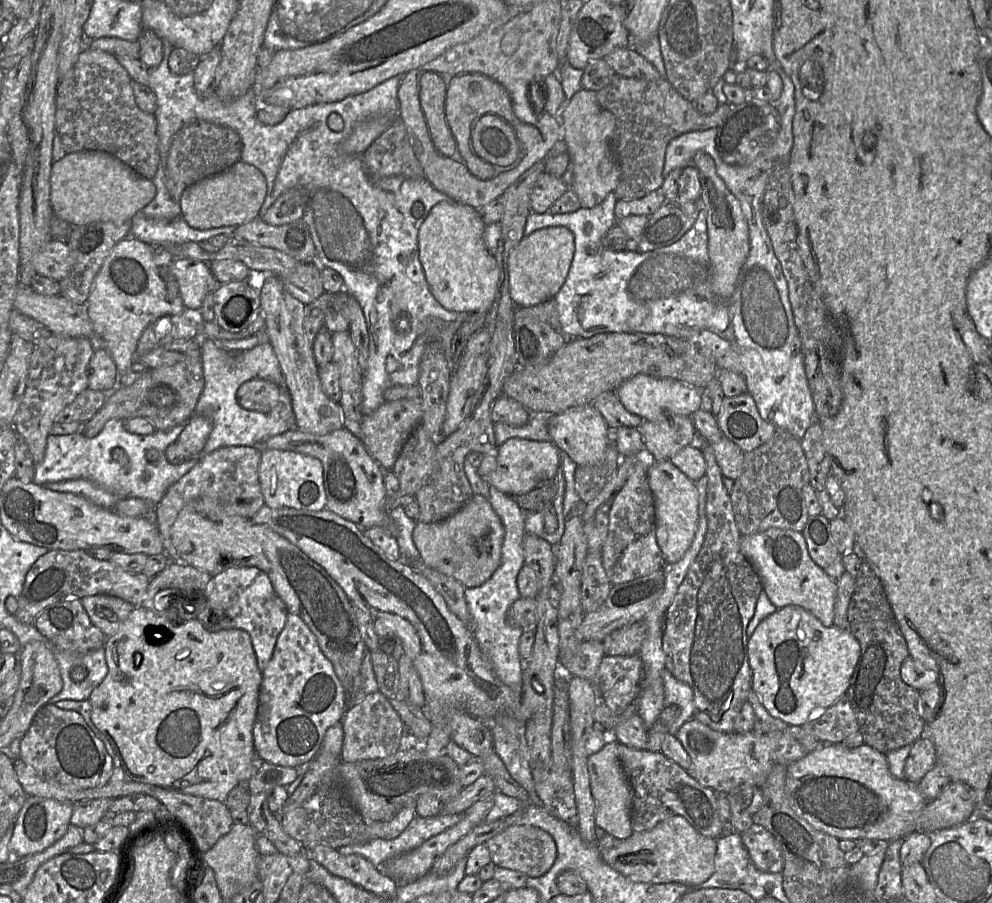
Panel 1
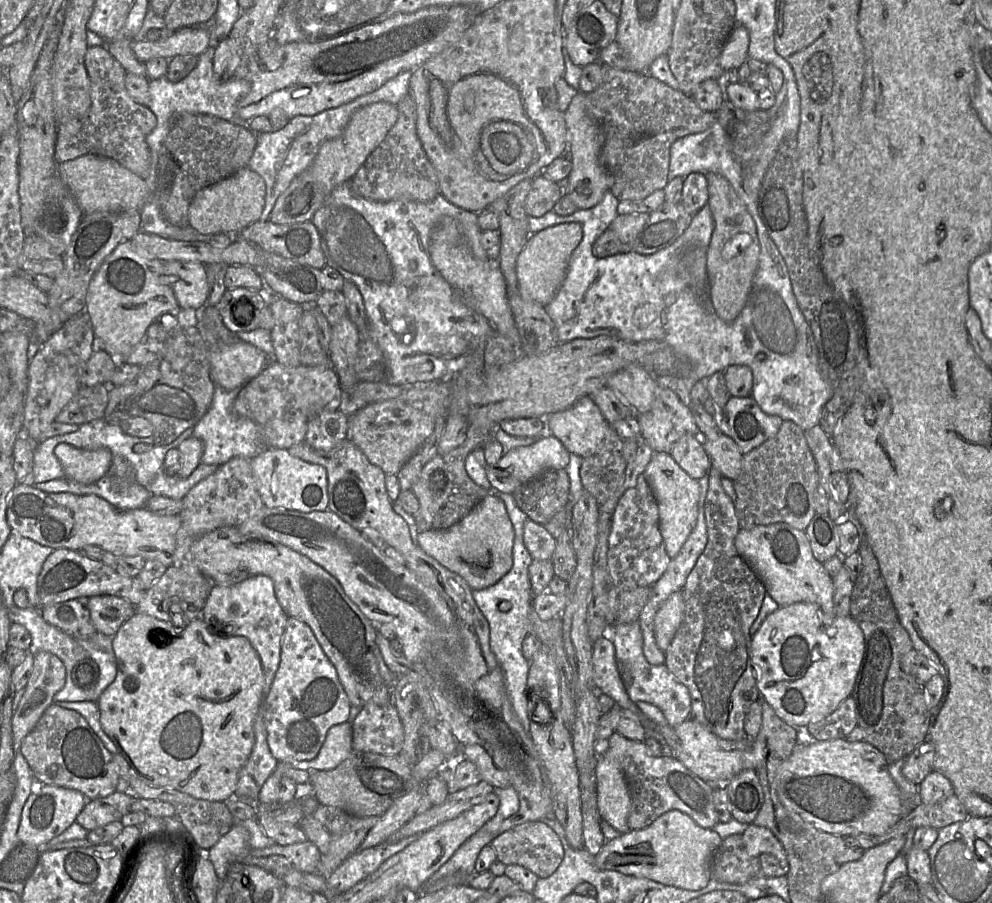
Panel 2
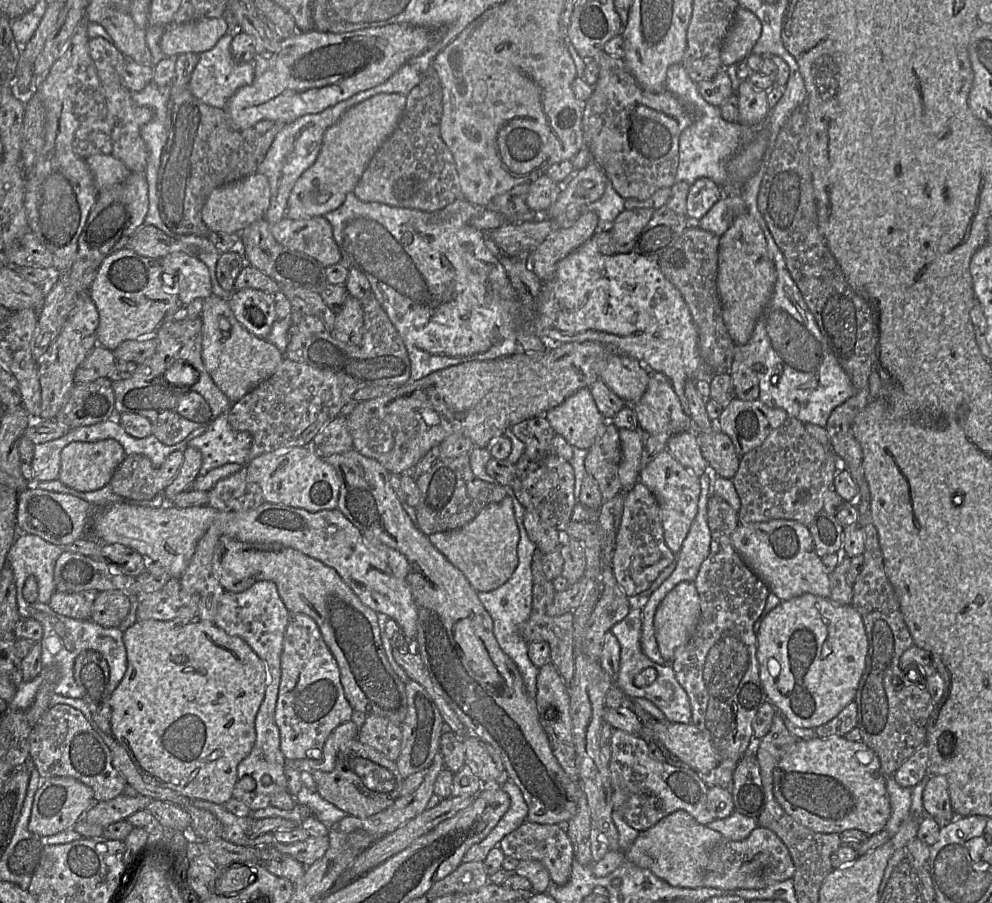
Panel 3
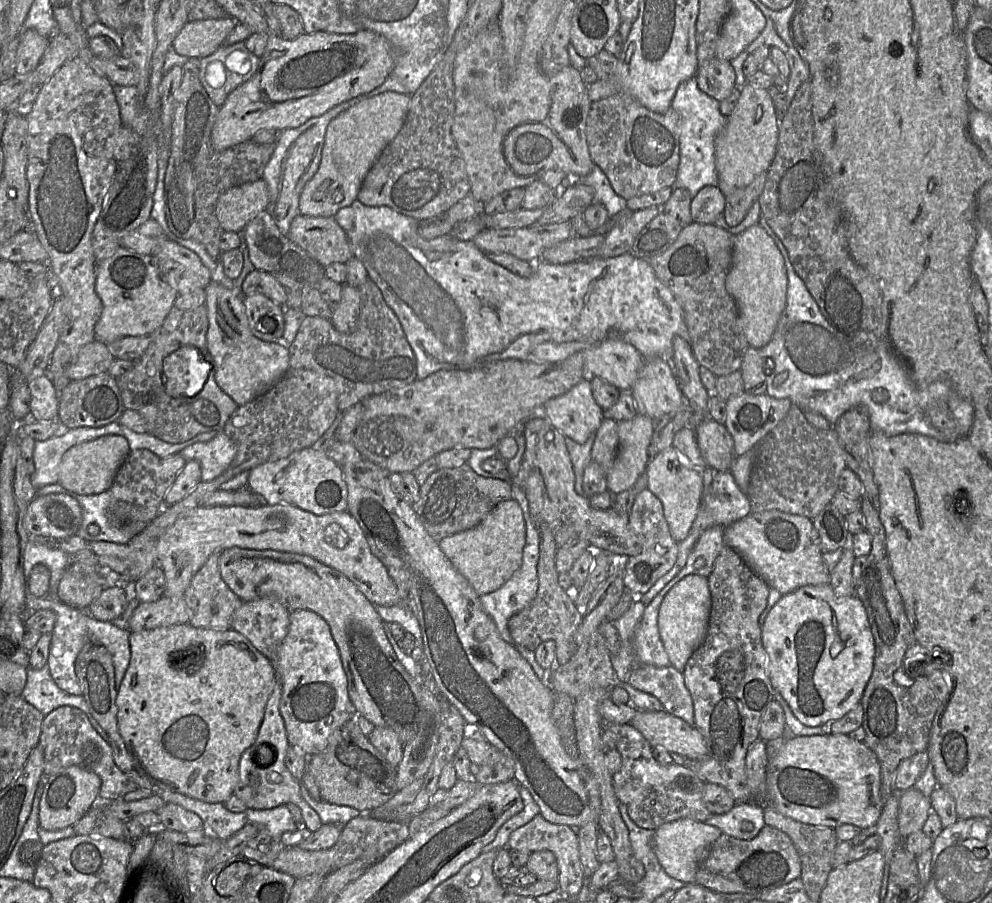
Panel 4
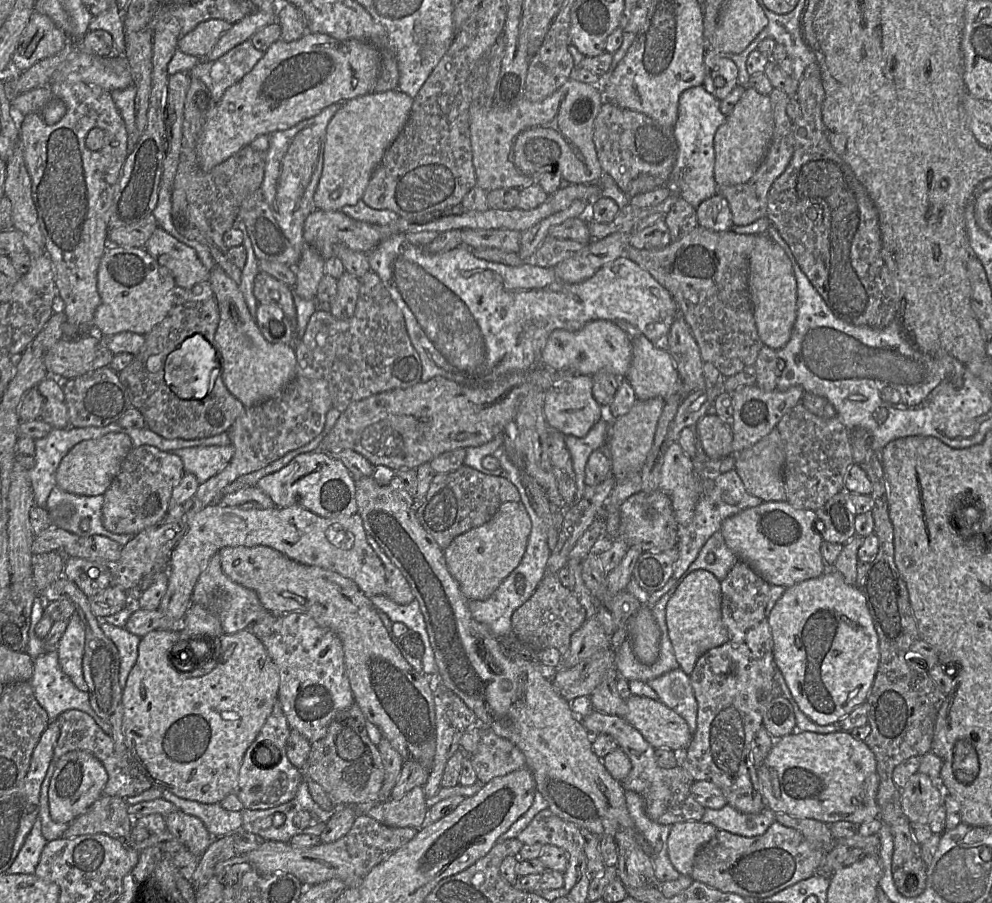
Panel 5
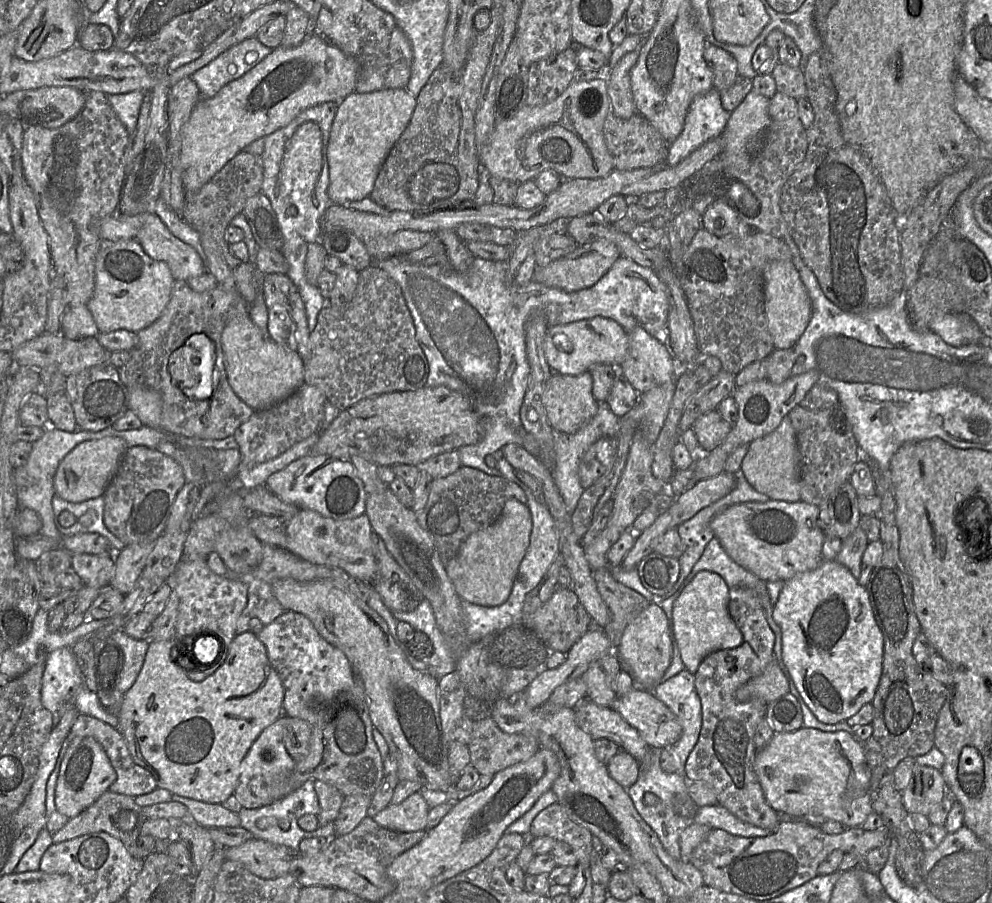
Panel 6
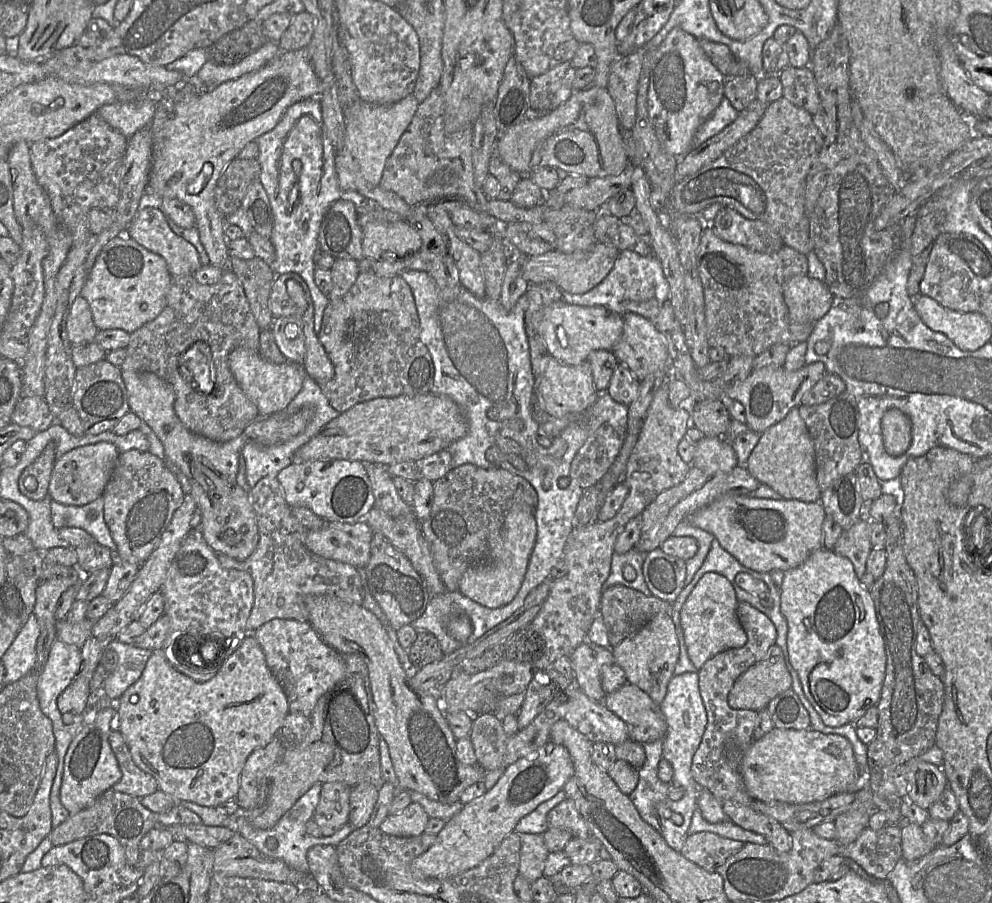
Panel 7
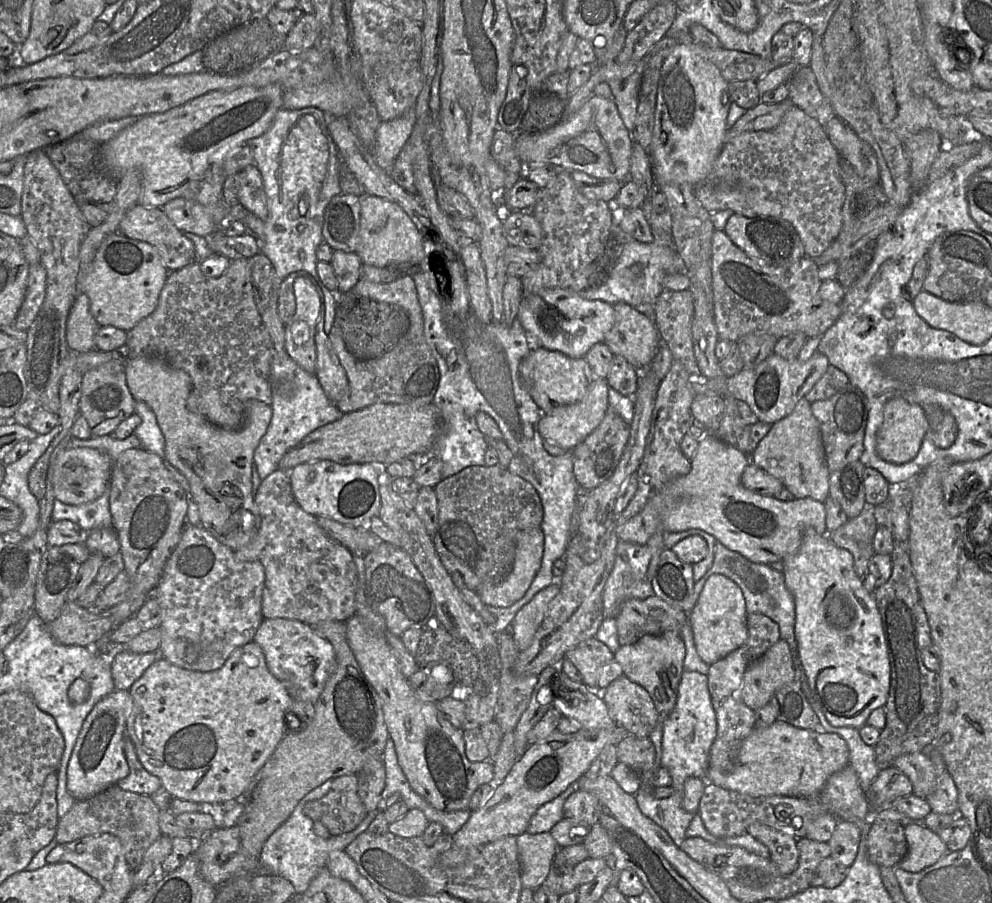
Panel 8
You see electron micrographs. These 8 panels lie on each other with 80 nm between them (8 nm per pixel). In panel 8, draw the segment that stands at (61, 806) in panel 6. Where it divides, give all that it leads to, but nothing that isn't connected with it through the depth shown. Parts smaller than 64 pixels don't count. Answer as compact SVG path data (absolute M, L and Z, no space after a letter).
M114 690L101 699L85 719L67 768L67 789L76 801L104 791L129 774L124 741L132 706L133 698L128 690Z

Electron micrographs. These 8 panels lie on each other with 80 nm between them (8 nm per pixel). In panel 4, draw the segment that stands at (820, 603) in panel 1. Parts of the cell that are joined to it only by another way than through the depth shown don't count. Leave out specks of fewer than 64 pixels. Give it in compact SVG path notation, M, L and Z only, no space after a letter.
M779 510L750 512L723 529L724 544L737 551L770 588L782 595L806 585L830 584L823 559L820 537L813 520Z

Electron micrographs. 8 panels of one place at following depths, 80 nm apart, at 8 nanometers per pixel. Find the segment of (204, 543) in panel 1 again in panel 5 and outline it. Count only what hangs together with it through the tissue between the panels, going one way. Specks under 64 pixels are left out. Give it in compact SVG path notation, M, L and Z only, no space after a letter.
M267 546L225 547L218 554L225 575L233 582L254 590L261 604L268 611L273 614L306 613L321 627L329 629L337 635L342 644L344 664L354 701L360 707L367 721L377 726L382 736L401 755L403 762L415 761L431 769L436 752L434 677L417 672L404 659L390 639L378 616L377 609L358 586L337 572L299 563Z

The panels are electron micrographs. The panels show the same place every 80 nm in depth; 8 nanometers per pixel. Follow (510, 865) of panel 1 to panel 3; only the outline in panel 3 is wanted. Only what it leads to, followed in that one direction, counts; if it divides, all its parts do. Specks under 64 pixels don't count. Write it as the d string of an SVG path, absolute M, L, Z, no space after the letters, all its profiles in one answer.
M525 821L506 835L498 844L505 856L518 860L537 860L548 870L551 881L557 885L566 884L571 876L574 848L563 824L545 824Z

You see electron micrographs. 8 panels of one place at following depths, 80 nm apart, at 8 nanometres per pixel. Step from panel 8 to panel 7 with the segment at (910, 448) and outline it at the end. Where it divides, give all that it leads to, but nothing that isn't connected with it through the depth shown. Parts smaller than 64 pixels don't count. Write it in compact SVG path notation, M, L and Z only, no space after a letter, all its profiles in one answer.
M897 408L888 409L881 422L882 440L886 452L891 456L905 454L911 444L911 421Z

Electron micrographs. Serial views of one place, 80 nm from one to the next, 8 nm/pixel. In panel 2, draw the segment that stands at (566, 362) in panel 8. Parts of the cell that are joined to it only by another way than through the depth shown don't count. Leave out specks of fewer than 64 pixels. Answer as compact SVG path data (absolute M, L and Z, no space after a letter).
M589 395L566 410L548 415L546 419L549 433L558 438L569 453L582 458L598 451L609 427Z

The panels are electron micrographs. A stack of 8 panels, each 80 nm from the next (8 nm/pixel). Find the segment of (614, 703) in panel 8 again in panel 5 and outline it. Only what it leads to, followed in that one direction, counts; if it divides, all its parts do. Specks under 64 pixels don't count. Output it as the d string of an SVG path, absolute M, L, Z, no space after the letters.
M631 695L624 719L637 729L654 749L687 749L694 734L685 719L659 700Z

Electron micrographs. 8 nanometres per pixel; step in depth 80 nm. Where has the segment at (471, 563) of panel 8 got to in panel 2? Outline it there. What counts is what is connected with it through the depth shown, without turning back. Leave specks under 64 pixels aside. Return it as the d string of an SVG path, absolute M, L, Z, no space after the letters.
M467 430L464 442L445 455L436 455L428 461L415 481L412 491L419 500L419 509L414 516L417 529L419 531L447 529L458 523L468 515L475 506L489 494L493 494L493 489L485 489L477 485L468 475L465 469L465 459L468 454L476 448L483 448L486 442L479 438L478 430Z

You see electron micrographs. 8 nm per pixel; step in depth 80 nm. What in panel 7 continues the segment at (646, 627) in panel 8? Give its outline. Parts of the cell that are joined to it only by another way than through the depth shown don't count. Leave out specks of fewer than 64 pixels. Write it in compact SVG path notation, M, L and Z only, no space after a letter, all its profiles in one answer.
M622 585L611 586L602 592L600 616L606 625L609 643L612 648L617 647L624 639L640 630L655 615L667 613L671 616L671 612L671 603L653 595L645 596L637 590Z

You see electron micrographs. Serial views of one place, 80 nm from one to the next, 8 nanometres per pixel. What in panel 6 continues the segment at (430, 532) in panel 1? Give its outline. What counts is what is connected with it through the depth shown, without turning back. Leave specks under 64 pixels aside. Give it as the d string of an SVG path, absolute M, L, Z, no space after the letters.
M511 498L493 524L466 538L457 554L446 562L447 574L462 600L492 607L509 598L519 565L529 547L532 527L528 506Z

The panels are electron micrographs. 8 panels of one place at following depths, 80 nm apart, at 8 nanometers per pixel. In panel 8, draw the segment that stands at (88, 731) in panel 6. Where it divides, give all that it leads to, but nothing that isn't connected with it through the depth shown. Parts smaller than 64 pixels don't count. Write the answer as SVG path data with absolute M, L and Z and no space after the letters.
M125 737L124 753L129 765L129 774L116 785L121 789L144 795L153 795L162 789L161 780L149 773L138 759L131 739Z

